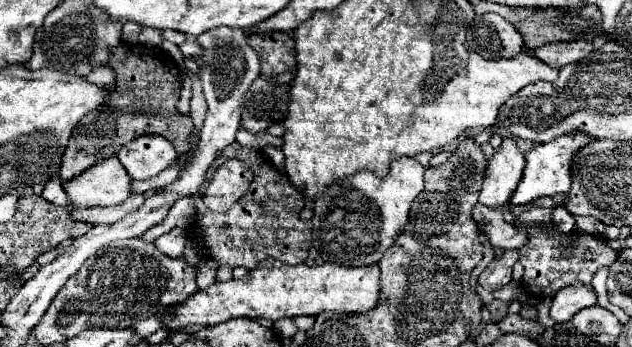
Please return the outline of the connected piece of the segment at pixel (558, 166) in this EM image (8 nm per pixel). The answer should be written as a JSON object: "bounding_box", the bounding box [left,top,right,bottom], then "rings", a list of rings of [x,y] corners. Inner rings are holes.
{"bounding_box":[510,135,590,205],"rings":[[[562,135],[550,143],[542,143],[534,147],[530,153],[526,153],[526,169],[522,173],[522,179],[510,197],[510,205],[528,205],[540,197],[554,197],[558,193],[568,193],[570,191],[570,159],[574,157],[574,151],[582,147],[582,143],[590,143],[590,137],[584,135]]]}

